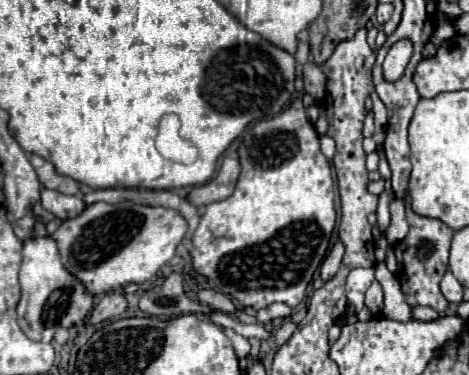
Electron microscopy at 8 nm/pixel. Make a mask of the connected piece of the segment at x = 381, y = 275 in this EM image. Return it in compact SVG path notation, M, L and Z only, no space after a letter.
M385 262L375 265L375 278L382 286L384 296L383 315L401 323L407 323L413 319L411 307L405 301L399 279L391 273Z

